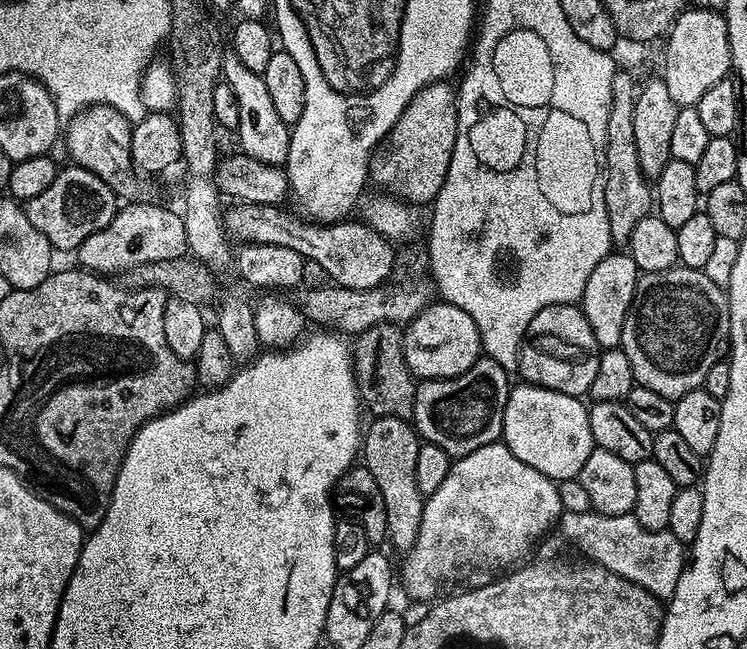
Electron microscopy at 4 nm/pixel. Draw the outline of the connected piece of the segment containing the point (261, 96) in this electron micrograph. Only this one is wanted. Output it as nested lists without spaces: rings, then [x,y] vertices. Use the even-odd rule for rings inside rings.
[[[228,54],[222,60],[222,80],[230,86],[230,90],[234,90],[234,98],[238,98],[238,126],[234,132],[235,135],[240,135],[239,151],[258,162],[287,165],[292,137],[290,125],[282,122],[282,117],[278,115],[278,110],[266,90],[263,75],[249,70],[237,56]]]

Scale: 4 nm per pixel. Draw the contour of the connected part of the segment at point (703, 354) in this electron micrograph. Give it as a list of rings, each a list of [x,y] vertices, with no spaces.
[[[677,266],[646,272],[637,279],[636,297],[632,299],[626,322],[622,326],[620,347],[624,349],[626,358],[630,358],[630,370],[634,370],[636,383],[675,402],[690,390],[704,387],[710,366],[725,359],[731,334],[727,291],[710,282],[701,269]]]

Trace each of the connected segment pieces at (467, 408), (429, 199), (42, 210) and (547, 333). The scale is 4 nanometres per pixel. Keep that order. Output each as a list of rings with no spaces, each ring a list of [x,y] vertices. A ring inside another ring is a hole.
[[[487,358],[476,360],[470,370],[449,380],[420,380],[416,386],[411,423],[427,443],[442,446],[442,450],[446,450],[446,454],[453,458],[470,454],[487,444],[497,443],[504,430],[504,407],[510,391],[508,380],[510,373],[498,366],[498,362]]]
[[[451,83],[428,84],[402,110],[398,122],[386,134],[386,138],[372,154],[370,180],[374,185],[381,184],[381,189],[409,202],[411,205],[431,205],[436,195],[442,190],[442,182],[446,182],[446,170],[450,168],[450,158],[454,152],[456,141],[456,92]]]
[[[79,166],[61,167],[57,171],[53,184],[38,198],[30,198],[24,204],[24,212],[34,222],[42,234],[52,243],[53,249],[71,253],[90,234],[110,226],[110,222],[116,217],[118,201],[116,195],[90,170]]]
[[[551,304],[534,314],[526,330],[520,344],[518,376],[521,381],[546,390],[583,397],[591,393],[601,351],[600,343],[594,338],[594,330],[590,330],[590,322],[586,322],[583,307]]]

